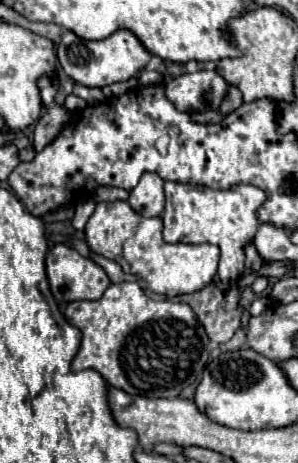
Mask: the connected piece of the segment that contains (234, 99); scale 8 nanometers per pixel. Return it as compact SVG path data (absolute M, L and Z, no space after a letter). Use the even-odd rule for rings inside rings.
M231 86L231 92L227 94L227 100L223 100L223 108L219 108L219 110L221 110L223 114L231 114L231 112L237 110L241 104L243 104L241 92L239 92L235 86Z

